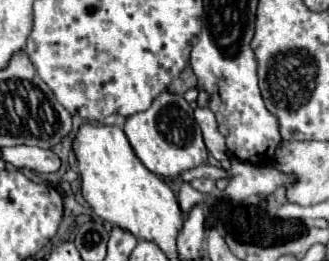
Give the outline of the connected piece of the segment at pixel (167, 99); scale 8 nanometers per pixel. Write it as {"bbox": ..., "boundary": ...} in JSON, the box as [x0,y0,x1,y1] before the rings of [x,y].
{"bbox":[123,92,209,180],"boundary":[[[171,92],[159,94],[153,100],[149,110],[129,116],[123,130],[129,138],[135,154],[139,156],[139,160],[153,174],[157,174],[161,178],[175,180],[175,178],[179,178],[181,172],[203,164],[209,156],[209,152],[203,144],[201,128],[197,126],[195,118],[193,118],[193,108],[179,94],[171,94]]]}

